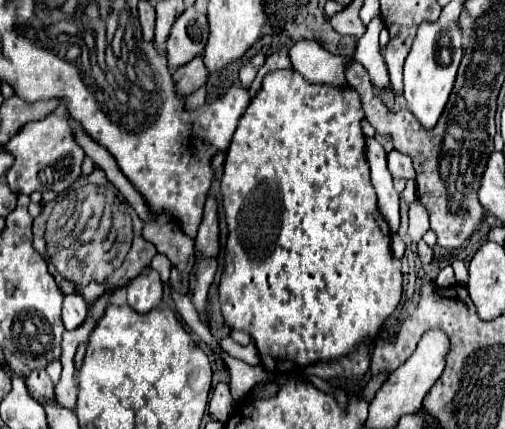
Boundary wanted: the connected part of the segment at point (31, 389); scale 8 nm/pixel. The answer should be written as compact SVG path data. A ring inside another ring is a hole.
M34 370L25 380L28 394L40 404L55 402L54 384L46 370Z

